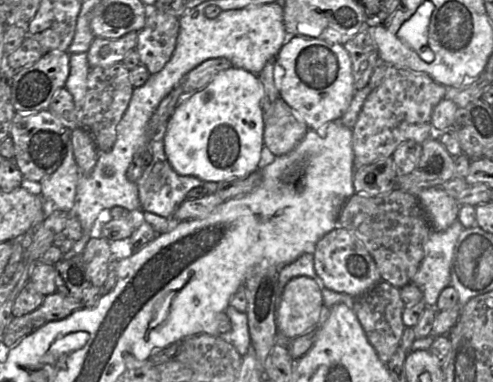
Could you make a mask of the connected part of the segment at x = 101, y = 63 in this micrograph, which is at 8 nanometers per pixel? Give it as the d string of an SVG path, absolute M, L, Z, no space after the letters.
M132 31L117 39L94 37L87 51L90 68L109 67L121 62L137 44L138 32Z

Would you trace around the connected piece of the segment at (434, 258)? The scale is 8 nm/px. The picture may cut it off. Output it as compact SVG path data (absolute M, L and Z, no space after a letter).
M456 219L446 230L432 230L428 237L424 257L412 278L412 283L422 291L426 306L436 307L441 291L451 283L451 261L463 228Z

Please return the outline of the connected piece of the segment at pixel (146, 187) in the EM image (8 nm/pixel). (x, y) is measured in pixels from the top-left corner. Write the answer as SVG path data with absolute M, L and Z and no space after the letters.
M163 139L153 140L150 143L150 150L152 151L152 161L145 167L136 182L141 210L169 218L173 216L177 207L186 199L187 193L193 187L202 186L209 193L218 189L220 185L218 182L205 181L193 175L181 175L176 172L166 157Z

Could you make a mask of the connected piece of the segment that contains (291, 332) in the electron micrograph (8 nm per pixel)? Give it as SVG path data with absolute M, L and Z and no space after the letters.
M308 276L293 277L277 300L278 334L290 341L320 326L326 313L316 280Z

